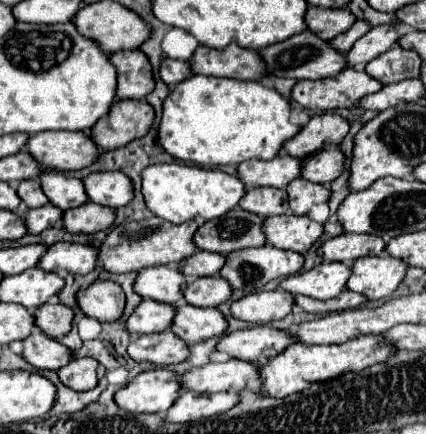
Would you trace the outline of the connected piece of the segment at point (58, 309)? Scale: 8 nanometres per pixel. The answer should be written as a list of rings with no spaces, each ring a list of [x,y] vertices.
[[[44,303],[34,311],[36,325],[52,339],[62,339],[70,329],[74,321],[74,311],[62,303]]]

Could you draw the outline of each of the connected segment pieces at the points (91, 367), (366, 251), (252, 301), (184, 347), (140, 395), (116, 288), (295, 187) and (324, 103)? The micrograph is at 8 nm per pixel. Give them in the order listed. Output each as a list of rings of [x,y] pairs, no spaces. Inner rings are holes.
[[[92,357],[72,359],[68,365],[58,369],[58,377],[74,391],[94,389],[98,385],[98,361]]]
[[[342,233],[334,239],[324,241],[318,253],[324,261],[342,261],[352,265],[356,259],[366,255],[382,255],[386,251],[386,243],[372,233]]]
[[[282,289],[256,291],[256,293],[242,297],[240,301],[234,301],[230,309],[232,309],[234,317],[256,323],[256,325],[260,325],[262,321],[272,323],[272,321],[284,319],[288,313],[292,313],[294,295],[284,293]]]
[[[150,333],[150,335],[138,335],[130,347],[128,353],[134,361],[150,361],[156,365],[172,365],[180,363],[190,355],[190,345],[186,341],[180,341],[180,337],[172,337],[172,333]]]
[[[152,369],[152,371],[144,371],[140,373],[138,377],[134,377],[124,389],[120,389],[116,393],[116,403],[130,411],[130,413],[166,413],[170,407],[172,407],[172,401],[176,401],[176,397],[186,391],[182,385],[180,385],[180,377],[168,369]]]
[[[98,281],[92,283],[88,289],[78,291],[76,295],[80,309],[102,323],[118,321],[124,313],[126,297],[118,283],[114,281]]]
[[[302,177],[294,179],[288,187],[290,209],[294,215],[306,215],[312,205],[326,203],[330,199],[330,189],[326,185],[316,185],[312,181],[304,181]]]
[[[348,67],[336,77],[298,81],[292,89],[292,99],[308,109],[328,111],[340,107],[356,107],[362,97],[378,93],[378,89],[382,89],[380,81],[374,81],[374,77],[368,77],[364,71]]]

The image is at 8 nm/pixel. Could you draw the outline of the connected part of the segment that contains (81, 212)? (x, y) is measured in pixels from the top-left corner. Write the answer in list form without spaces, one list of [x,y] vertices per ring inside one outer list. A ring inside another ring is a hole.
[[[88,201],[76,209],[68,209],[64,213],[64,227],[70,233],[98,233],[104,229],[110,229],[116,219],[116,213],[104,205],[96,205],[94,201]]]

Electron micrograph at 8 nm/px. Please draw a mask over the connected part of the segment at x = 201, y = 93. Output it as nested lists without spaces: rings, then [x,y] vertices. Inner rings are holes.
[[[190,75],[176,83],[164,101],[158,141],[172,157],[200,167],[272,159],[302,129],[290,123],[290,111],[292,105],[276,89],[268,89],[256,81]]]

